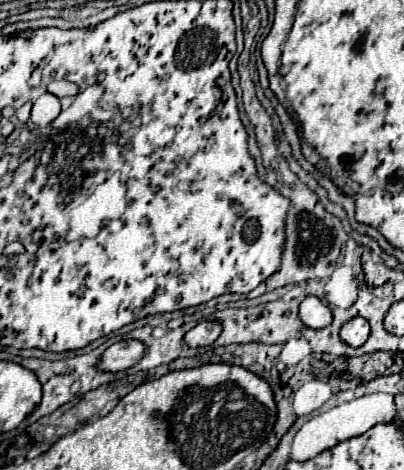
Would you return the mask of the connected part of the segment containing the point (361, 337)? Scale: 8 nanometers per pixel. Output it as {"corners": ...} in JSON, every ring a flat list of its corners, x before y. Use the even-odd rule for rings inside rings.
{"corners":[[351,318,341,326,339,336,349,346,363,346,369,338,369,322,365,318]]}

